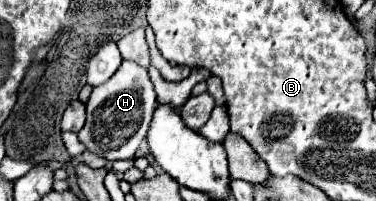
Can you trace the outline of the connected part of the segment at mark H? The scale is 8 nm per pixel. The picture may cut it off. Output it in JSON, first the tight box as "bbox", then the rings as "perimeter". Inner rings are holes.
{"bbox":[78,60,156,160],"perimeter":[[[124,60],[118,74],[94,88],[86,102],[86,124],[78,132],[82,144],[94,152],[104,156],[106,160],[132,160],[140,142],[146,138],[152,114],[156,110],[156,92],[150,82],[148,70],[138,66],[136,62]]]}

